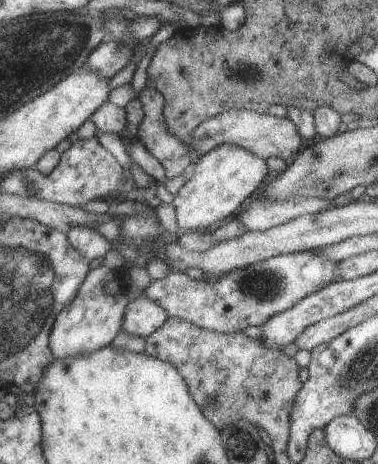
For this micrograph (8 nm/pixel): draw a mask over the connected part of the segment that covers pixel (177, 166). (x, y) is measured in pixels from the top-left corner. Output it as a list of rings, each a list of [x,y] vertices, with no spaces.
[[[144,87],[140,91],[140,98],[144,119],[141,121],[137,139],[162,165],[165,177],[174,178],[192,163],[192,147],[168,132],[163,117],[165,100],[156,89]]]

